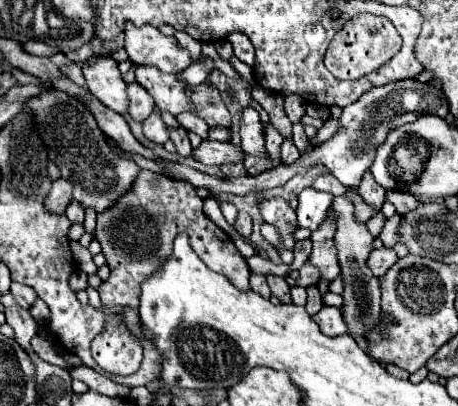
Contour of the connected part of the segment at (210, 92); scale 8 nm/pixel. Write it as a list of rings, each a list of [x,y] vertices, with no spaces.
[[[137,67],[135,71],[137,83],[141,83],[149,95],[155,99],[155,105],[161,111],[167,111],[171,115],[179,115],[179,113],[193,113],[201,119],[207,121],[209,127],[231,127],[233,119],[231,113],[227,109],[227,101],[223,97],[223,93],[213,85],[213,83],[201,83],[201,85],[189,85],[187,81],[181,79],[181,73],[161,73],[157,67]]]

